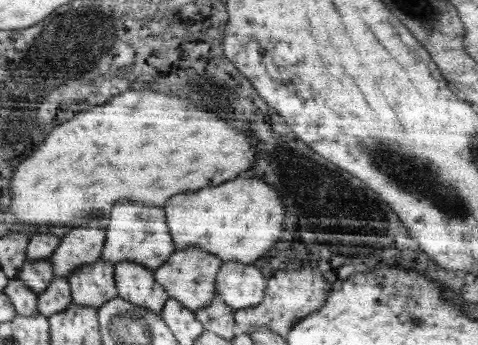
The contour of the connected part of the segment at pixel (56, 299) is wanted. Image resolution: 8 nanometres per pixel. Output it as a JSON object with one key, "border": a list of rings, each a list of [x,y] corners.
{"border":[[[54,276],[46,291],[37,295],[38,311],[47,317],[59,314],[66,310],[69,305],[73,305],[70,280],[64,277]]]}

